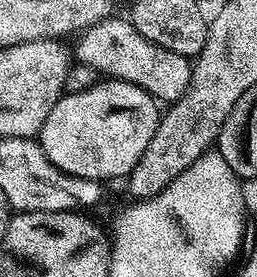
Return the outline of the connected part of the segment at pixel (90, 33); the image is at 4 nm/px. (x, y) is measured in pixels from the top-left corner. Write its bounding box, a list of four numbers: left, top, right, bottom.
[75,18,193,104]

